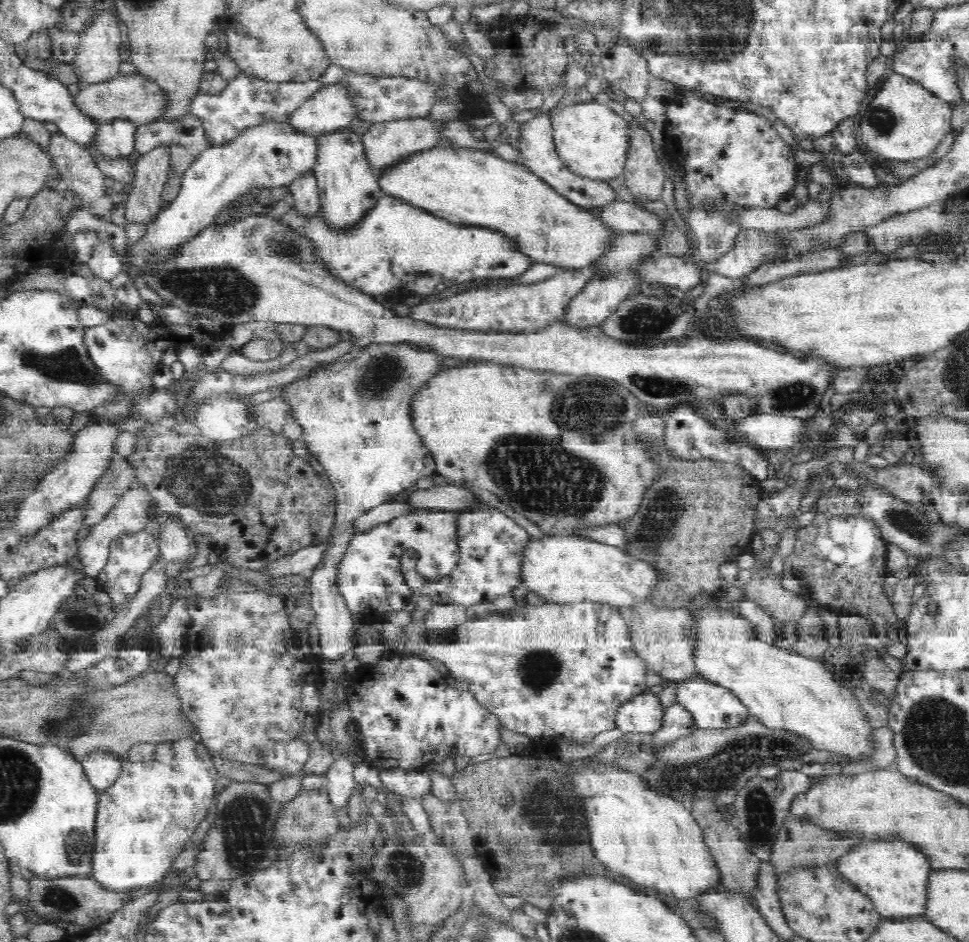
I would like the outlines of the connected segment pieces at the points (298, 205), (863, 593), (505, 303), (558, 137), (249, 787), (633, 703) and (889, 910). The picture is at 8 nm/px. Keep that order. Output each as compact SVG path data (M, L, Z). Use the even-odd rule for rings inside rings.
M312 173L291 182L289 189L294 196L293 209L298 211L300 217L304 217L307 222L312 222L311 218L319 216L321 208L320 195L316 178Z
M852 481L843 490L833 484L826 494L822 493L822 497L814 504L814 538L810 536L806 540L796 539L793 553L783 559L783 566L807 582L819 604L826 604L828 608L832 606L832 610L838 614L861 614L874 620L875 634L882 640L881 649L885 649L900 640L899 618L894 614L890 606L891 601L884 594L882 587L888 570L888 542L883 539L879 525L871 517L861 513L856 516L844 516L856 514L857 500L859 510L863 507L861 490L862 487L857 488ZM852 496L857 496L857 499ZM866 532L868 544L856 544L856 538L860 538L860 534L866 536Z
M597 263L584 268L557 269L550 278L532 284L514 284L506 288L467 290L442 300L422 302L410 307L408 319L440 328L463 331L522 332L534 331L552 325L562 314L566 304L594 279L609 279L615 272Z
M592 100L563 107L561 112L550 117L553 126L553 141L560 154L560 159L564 161L564 165L568 166L568 169L579 173L582 177L606 181L623 174L628 158L628 149L631 146L632 128L632 121L627 119L625 113L617 114L604 103Z
M231 781L229 784L224 786L224 789L221 793L217 796L217 808L220 811L222 808L222 816L218 813L218 818L214 821L214 826L212 826L212 830L210 830L210 834L206 836L206 840L203 844L202 852L198 855L197 863L194 865L197 876L201 880L210 880L210 879L234 879L236 877L242 876L244 873L251 873L255 870L265 869L271 867L274 863L279 860L279 856L282 850L282 840L279 840L279 833L278 833L278 824L279 820L282 819L284 812L287 810L287 802L284 804L282 802L278 802L278 800L274 800L272 796L270 796L270 785L262 784L258 781L245 781L245 782L237 782Z
M647 689L633 696L620 708L616 724L623 732L654 734L663 726L665 714L658 695Z
M873 840L856 846L848 856L836 863L844 876L850 877L859 888L874 900L876 910L885 918L908 919L924 916L930 899L930 876L934 872L932 858L918 845L908 840Z

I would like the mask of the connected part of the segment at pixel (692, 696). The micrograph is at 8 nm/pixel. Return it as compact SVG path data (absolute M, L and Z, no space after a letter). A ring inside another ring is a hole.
M695 676L685 681L677 682L677 700L694 715L697 728L729 729L739 727L751 719L750 710L732 689L726 688L714 681Z

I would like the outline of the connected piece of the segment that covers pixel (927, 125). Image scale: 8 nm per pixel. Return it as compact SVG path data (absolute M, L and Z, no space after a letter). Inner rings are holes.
M892 73L869 103L860 121L857 136L873 158L907 162L929 157L942 139L950 134L952 106L907 76Z

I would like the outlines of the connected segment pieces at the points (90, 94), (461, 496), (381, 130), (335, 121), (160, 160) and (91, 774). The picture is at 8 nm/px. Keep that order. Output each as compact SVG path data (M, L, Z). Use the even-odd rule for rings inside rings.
M140 75L120 76L96 84L81 84L79 92L72 96L72 104L85 118L96 123L126 120L135 126L154 122L160 117L160 88Z
M436 485L430 489L418 489L406 498L404 505L412 509L434 509L452 511L464 508L472 501L473 494L469 489L454 485Z
M429 118L391 120L386 123L373 123L361 137L364 154L370 168L382 178L392 168L404 164L417 152L434 147L440 136L440 121Z
M330 86L300 104L289 114L287 123L302 135L321 137L348 128L355 115L344 87Z
M167 146L155 148L148 154L133 159L133 180L130 182L132 190L126 198L124 210L125 225L148 225L155 220L158 213L165 207L161 194L164 192L166 182L168 182L169 170L170 156Z
M98 748L86 752L81 763L92 786L96 790L104 790L118 779L124 762L115 752L107 748Z

